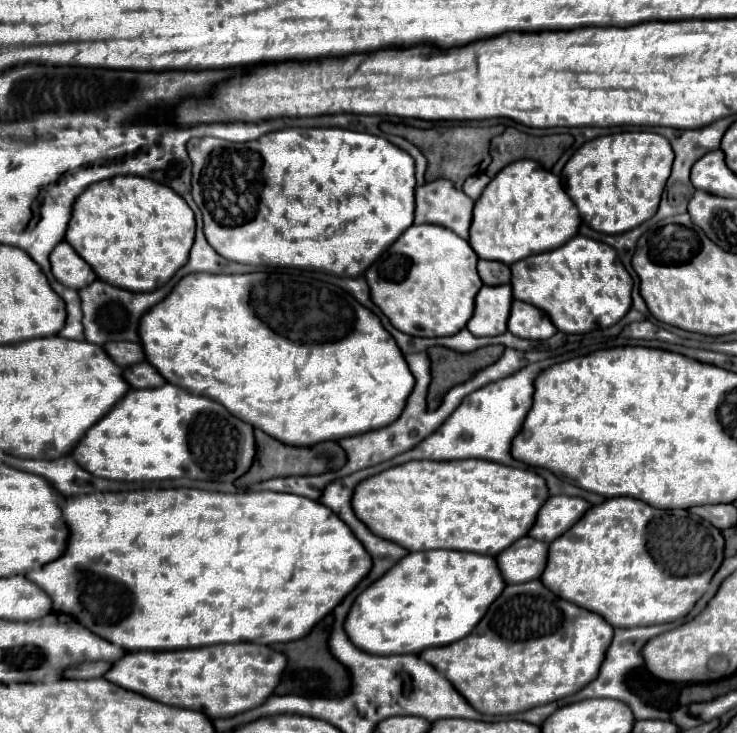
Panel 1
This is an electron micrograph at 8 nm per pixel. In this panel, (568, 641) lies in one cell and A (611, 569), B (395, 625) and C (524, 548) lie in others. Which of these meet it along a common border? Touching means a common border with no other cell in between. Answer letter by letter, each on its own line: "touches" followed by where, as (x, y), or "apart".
A: touches (576, 604)
B: touches (472, 629)
C: touches (523, 581)

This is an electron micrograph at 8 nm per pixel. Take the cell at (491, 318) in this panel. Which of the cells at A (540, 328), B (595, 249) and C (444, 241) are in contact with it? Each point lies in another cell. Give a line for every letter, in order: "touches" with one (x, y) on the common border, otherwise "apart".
A: touches (509, 315)
B: touches (511, 291)
C: touches (474, 306)

